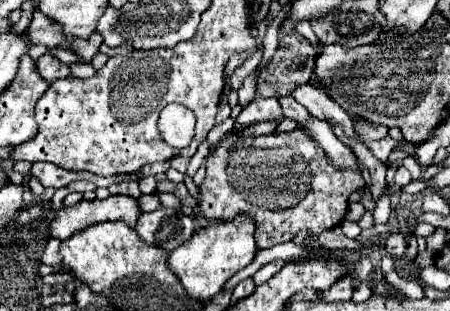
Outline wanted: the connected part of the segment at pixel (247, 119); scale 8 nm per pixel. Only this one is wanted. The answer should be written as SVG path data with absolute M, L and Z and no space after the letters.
M255 98L249 106L245 106L237 118L237 122L241 126L251 126L257 122L265 122L265 120L283 120L283 112L281 112L281 104L279 100L269 100L269 98Z

